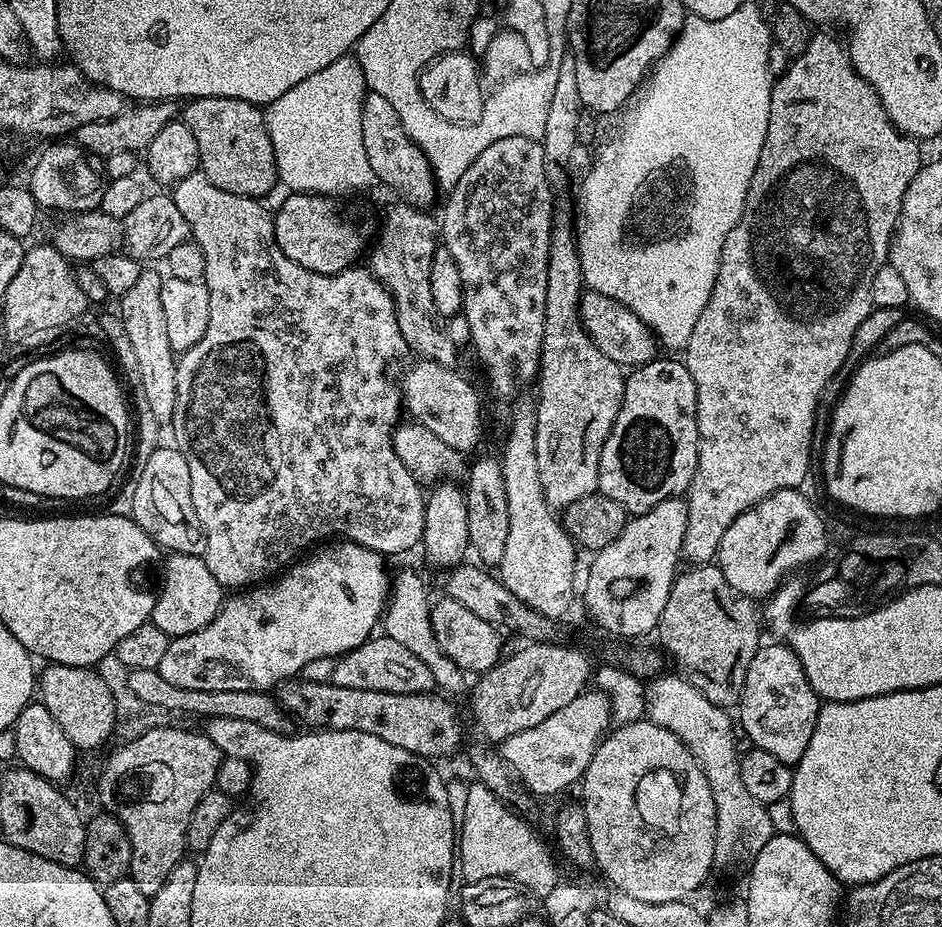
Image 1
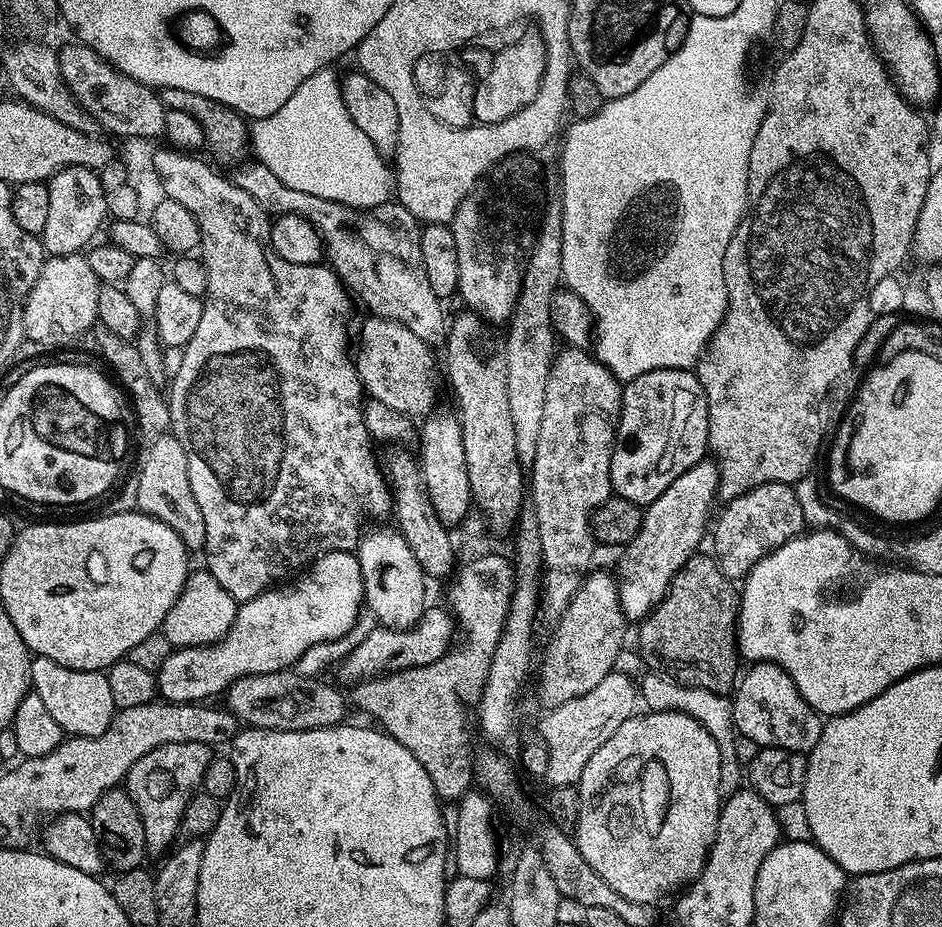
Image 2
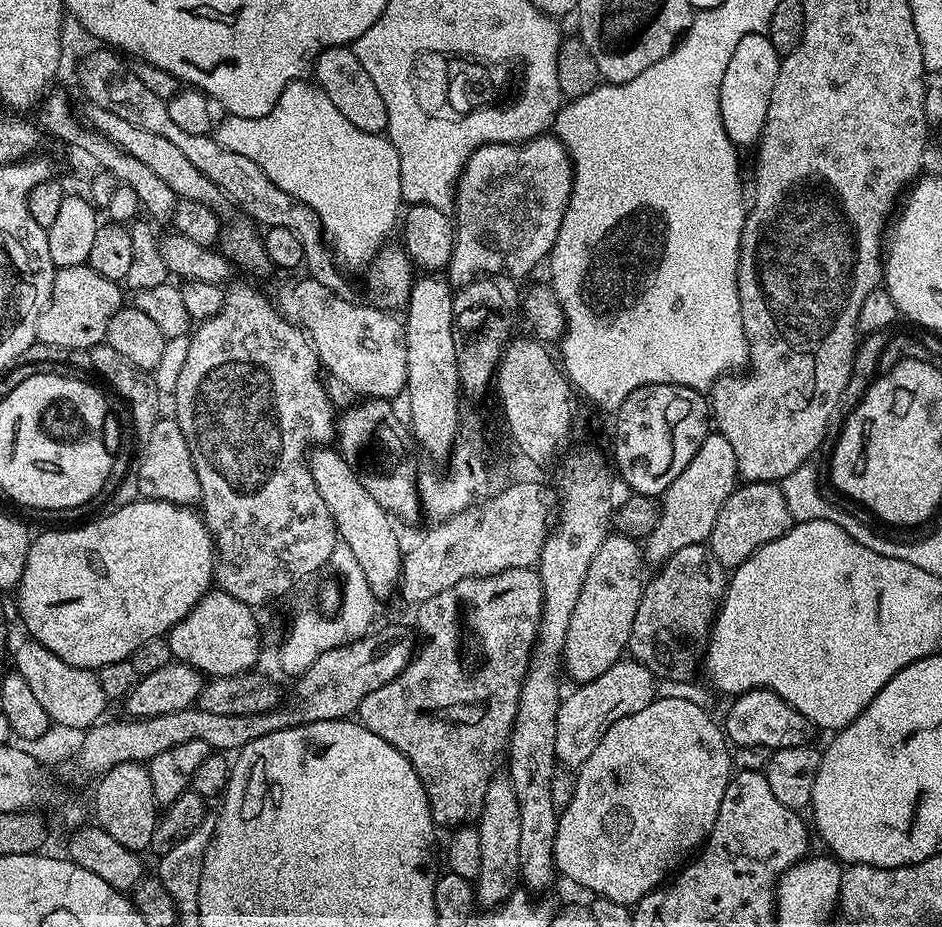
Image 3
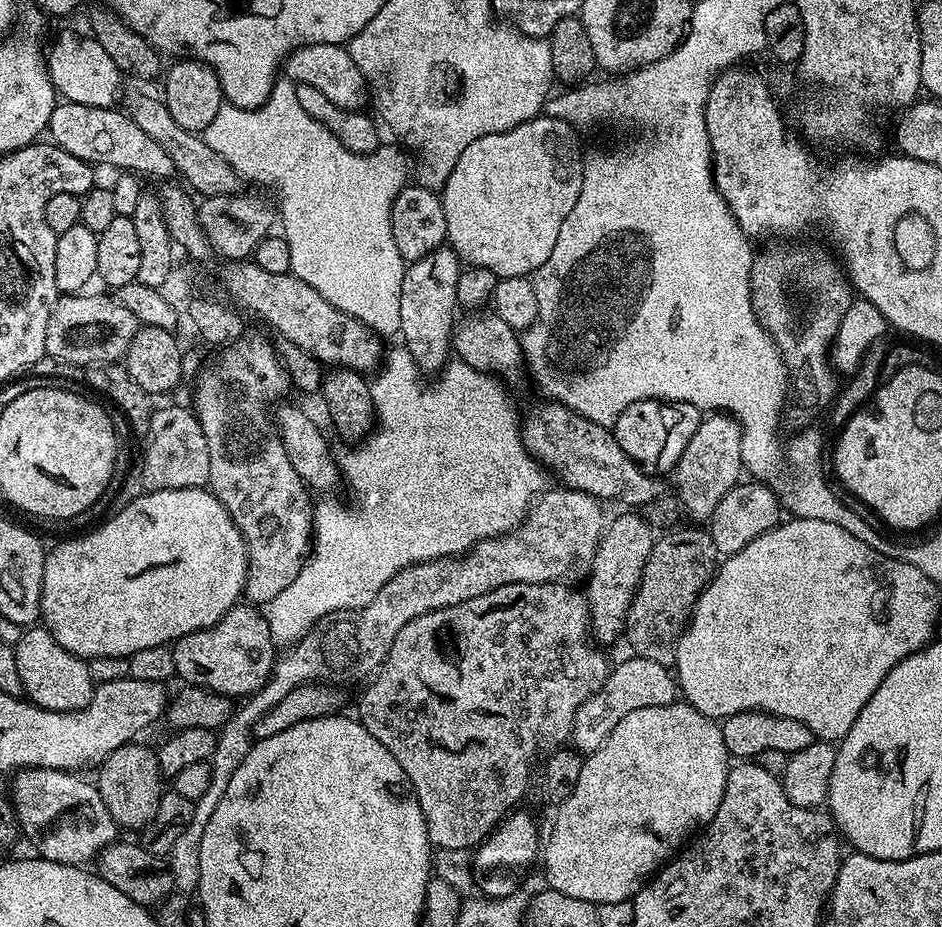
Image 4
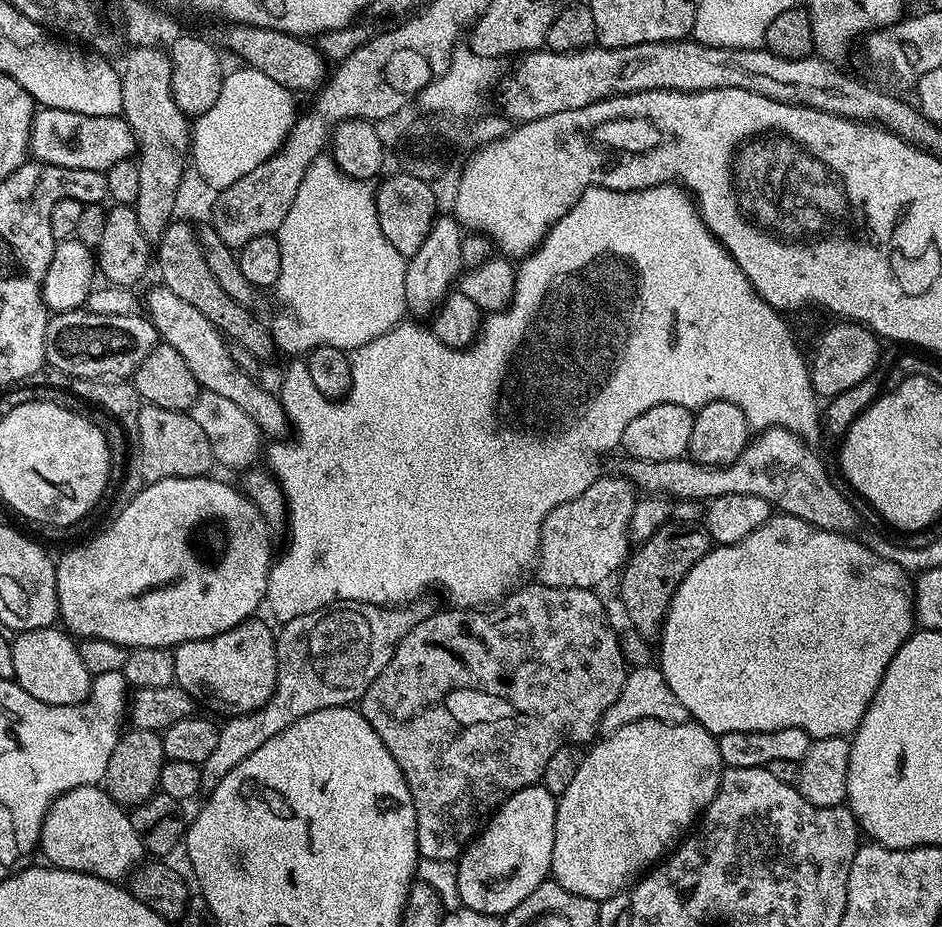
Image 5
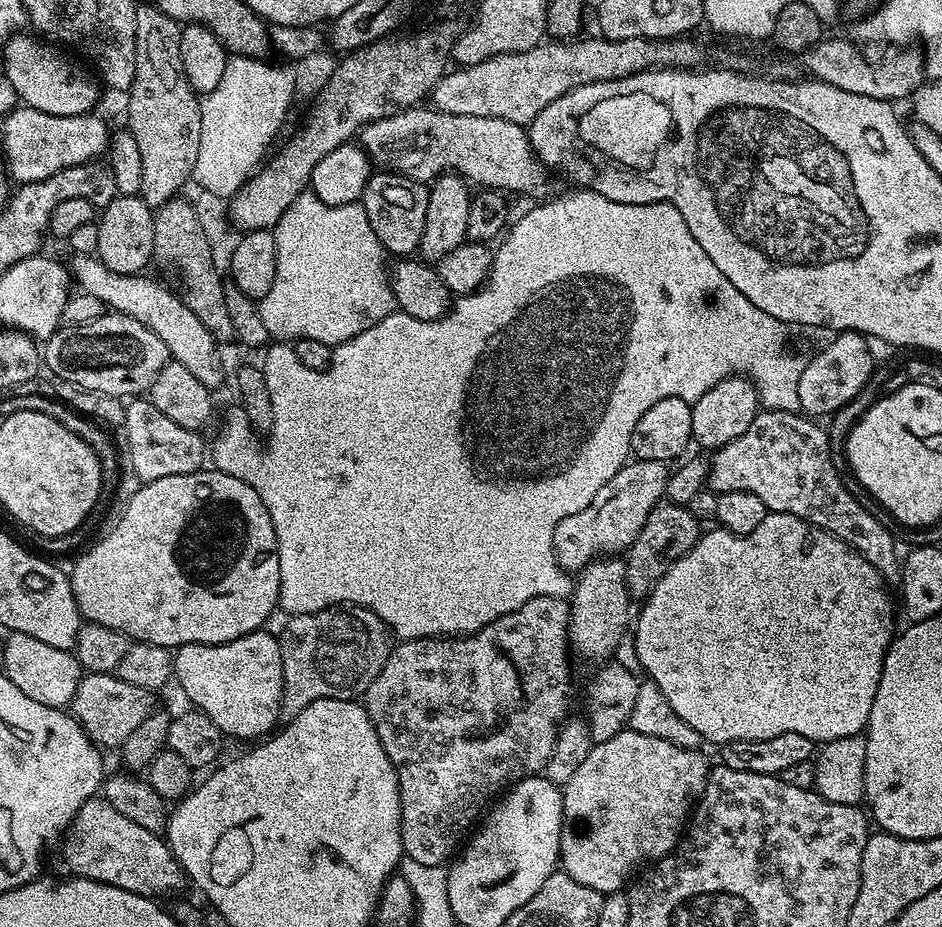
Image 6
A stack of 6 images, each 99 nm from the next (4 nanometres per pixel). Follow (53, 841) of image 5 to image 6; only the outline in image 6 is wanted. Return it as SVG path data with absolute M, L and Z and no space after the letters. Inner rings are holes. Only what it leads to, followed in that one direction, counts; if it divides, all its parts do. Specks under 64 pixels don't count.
M102 798L90 799L80 807L62 837L63 848L64 864L72 871L69 873L82 880L118 886L118 890L130 890L134 894L149 898L160 898L163 892L176 892L186 884L184 870L168 849L167 839L163 835L146 830L146 826L138 826L138 822L130 822L130 818L118 814L118 810L114 810L114 806L110 806Z

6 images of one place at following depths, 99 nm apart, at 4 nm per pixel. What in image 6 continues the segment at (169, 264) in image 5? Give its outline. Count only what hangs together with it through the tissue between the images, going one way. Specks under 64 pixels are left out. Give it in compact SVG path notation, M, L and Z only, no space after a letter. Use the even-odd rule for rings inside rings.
M184 197L168 200L154 214L154 252L157 263L168 262L180 268L184 297L202 323L219 341L231 341L235 335L229 311L226 310L223 277L214 270L210 244L199 223L196 210Z

